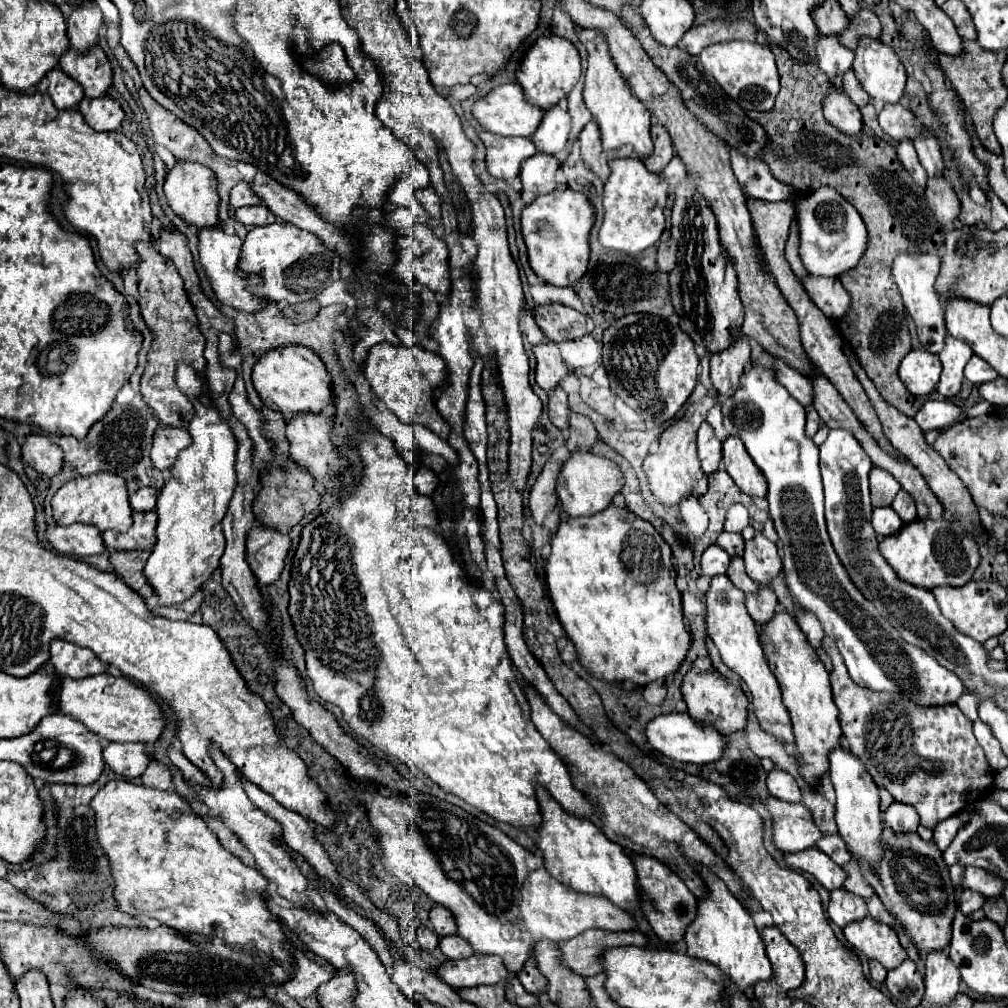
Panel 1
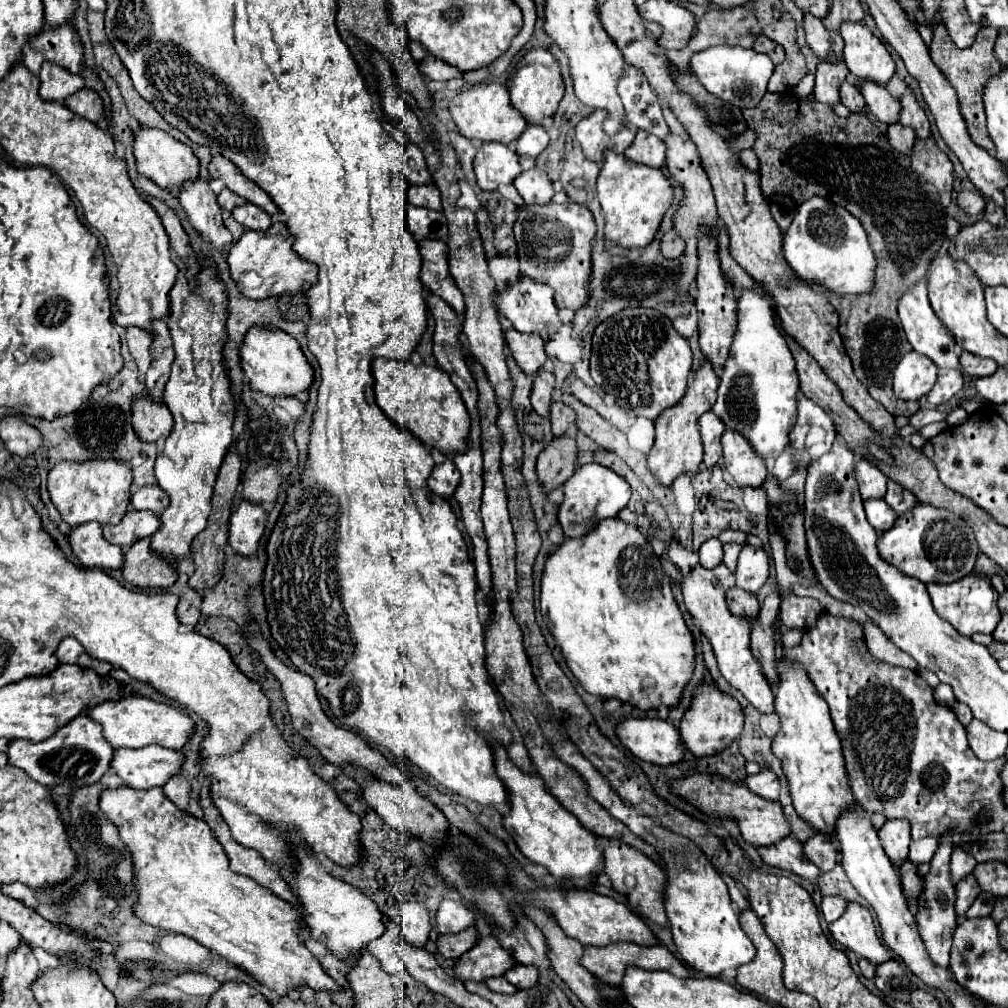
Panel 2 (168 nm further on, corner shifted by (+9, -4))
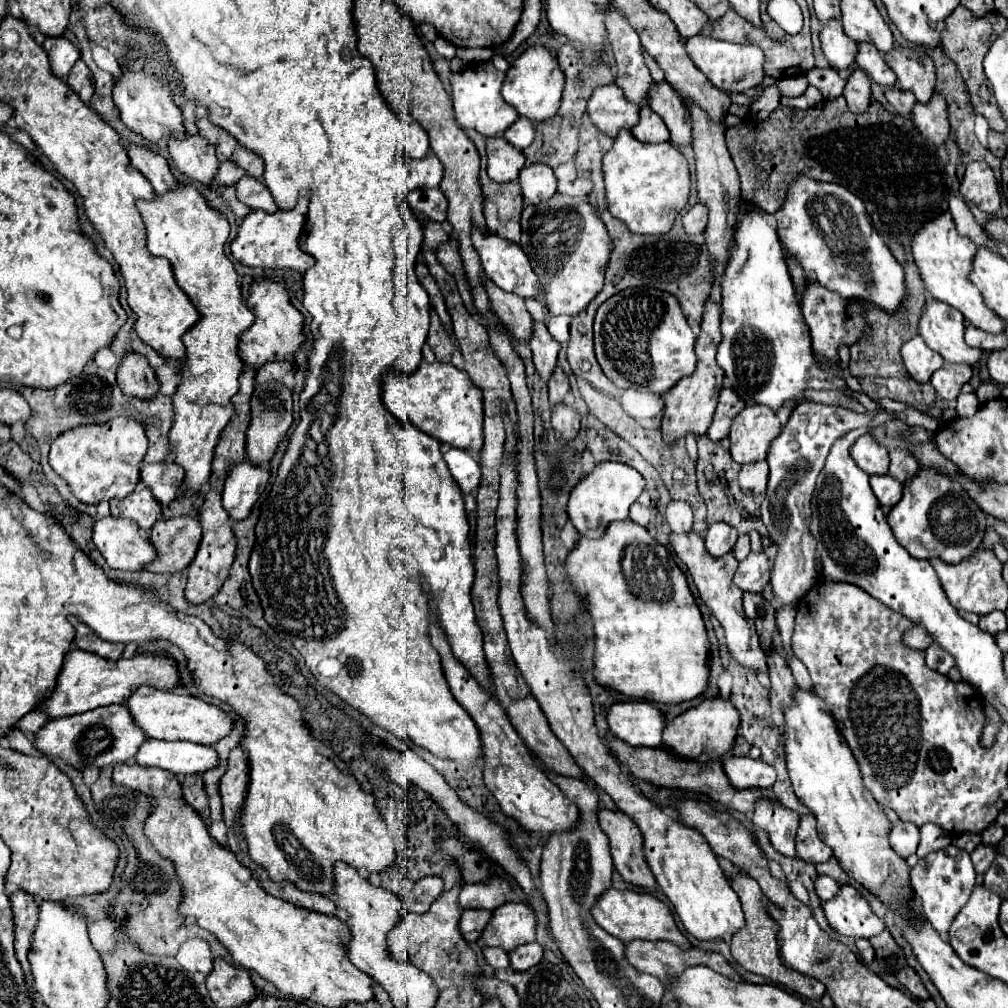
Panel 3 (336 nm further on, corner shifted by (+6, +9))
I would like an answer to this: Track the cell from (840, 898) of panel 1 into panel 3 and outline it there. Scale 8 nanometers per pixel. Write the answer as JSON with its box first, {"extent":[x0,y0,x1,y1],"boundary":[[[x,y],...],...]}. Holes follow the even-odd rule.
{"extent":[816,875,838,901],"boundary":[[[820,875],[816,879],[816,895],[822,899],[822,901],[828,901],[832,899],[836,893],[838,893],[838,883],[832,879],[832,877],[826,877],[826,875]]]}

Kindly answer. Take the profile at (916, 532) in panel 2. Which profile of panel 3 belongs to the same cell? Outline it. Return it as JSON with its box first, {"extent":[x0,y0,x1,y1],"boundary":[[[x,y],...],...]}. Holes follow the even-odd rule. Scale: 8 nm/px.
{"extent":[870,467,986,563],"boundary":[[[920,467],[916,475],[904,483],[904,495],[902,483],[890,477],[890,473],[872,475],[870,485],[880,505],[892,507],[892,511],[888,513],[888,525],[896,541],[906,547],[912,557],[940,557],[946,563],[958,563],[970,557],[982,545],[986,531],[986,513],[968,497],[968,493],[964,493],[958,481],[944,477],[934,469]]]}

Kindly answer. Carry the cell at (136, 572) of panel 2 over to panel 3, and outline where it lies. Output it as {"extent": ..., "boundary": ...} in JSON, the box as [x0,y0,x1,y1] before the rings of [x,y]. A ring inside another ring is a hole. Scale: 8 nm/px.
{"extent":[146,515,202,573],"boundary":[[[182,515],[164,521],[156,521],[152,527],[152,545],[158,557],[152,565],[146,565],[152,573],[180,573],[196,557],[202,529],[196,515]]]}

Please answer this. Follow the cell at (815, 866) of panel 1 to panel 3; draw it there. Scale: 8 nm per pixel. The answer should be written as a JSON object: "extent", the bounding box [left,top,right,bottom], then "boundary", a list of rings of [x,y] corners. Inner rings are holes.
{"extent":[754,797,800,857],"boundary":[[[774,797],[758,799],[754,809],[754,825],[768,831],[774,849],[786,857],[796,857],[794,837],[800,815],[776,801]]]}

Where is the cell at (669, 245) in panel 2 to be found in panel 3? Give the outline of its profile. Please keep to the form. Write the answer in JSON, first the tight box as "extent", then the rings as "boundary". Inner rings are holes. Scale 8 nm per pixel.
{"extent":[682,203,708,233],"boundary":[[[696,203],[684,217],[682,217],[686,233],[702,233],[708,223],[708,207],[704,203]]]}

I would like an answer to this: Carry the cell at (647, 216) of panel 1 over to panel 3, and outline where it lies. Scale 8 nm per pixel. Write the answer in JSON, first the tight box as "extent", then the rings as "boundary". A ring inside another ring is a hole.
{"extent":[604,131,690,233],"boundary":[[[620,131],[612,149],[604,155],[608,211],[628,225],[632,233],[668,233],[690,197],[690,171],[686,157],[668,141],[642,143],[630,131]]]}

